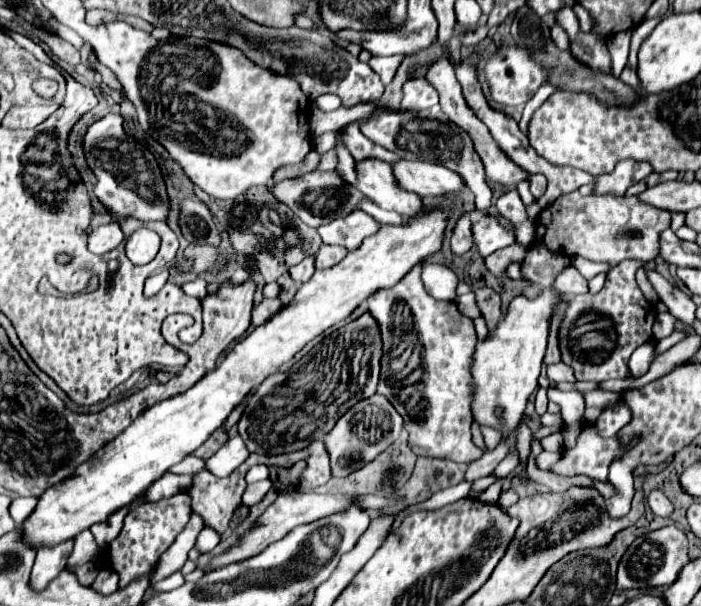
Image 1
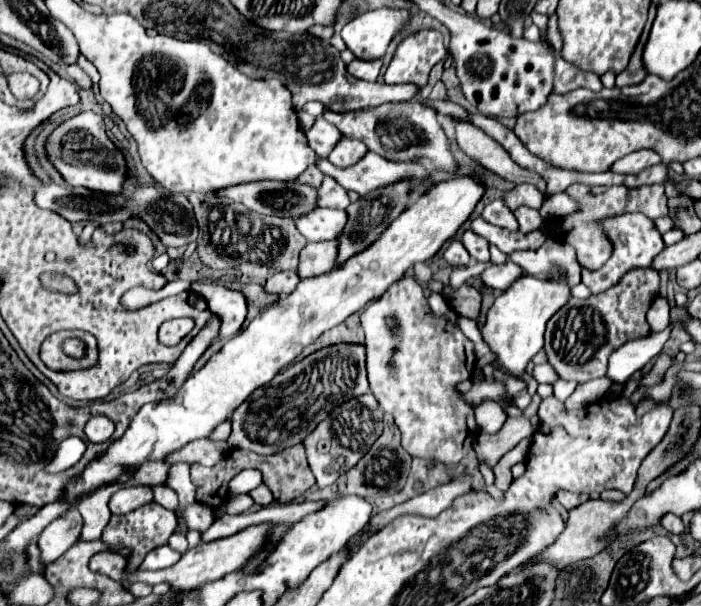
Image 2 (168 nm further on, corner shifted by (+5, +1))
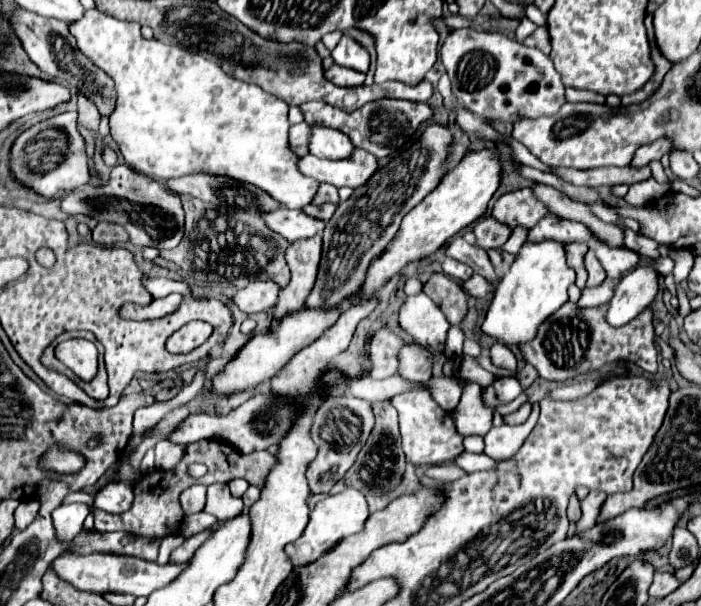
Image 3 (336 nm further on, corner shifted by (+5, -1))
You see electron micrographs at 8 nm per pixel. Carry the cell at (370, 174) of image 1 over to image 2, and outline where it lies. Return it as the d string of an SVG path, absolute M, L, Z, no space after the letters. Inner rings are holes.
M342 138L336 148L332 150L332 154L328 156L328 160L332 164L336 164L336 168L348 168L352 164L356 164L356 160L360 160L360 156L364 156L366 148L362 142L352 140L352 138Z

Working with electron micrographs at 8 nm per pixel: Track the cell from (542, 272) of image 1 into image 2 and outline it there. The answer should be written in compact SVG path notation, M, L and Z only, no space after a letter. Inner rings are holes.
M506 262L502 266L488 266L482 272L482 282L490 288L508 290L512 286L512 282L516 282L520 276L524 276L524 268L520 268L514 262Z

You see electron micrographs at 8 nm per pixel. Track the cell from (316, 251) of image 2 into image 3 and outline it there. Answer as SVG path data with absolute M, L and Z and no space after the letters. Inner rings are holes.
M312 236L306 240L296 240L288 246L286 262L292 272L290 284L280 290L280 298L274 308L274 320L284 318L284 314L292 314L292 310L300 310L306 296L312 290L312 284L316 280L318 264L322 254L322 238Z

